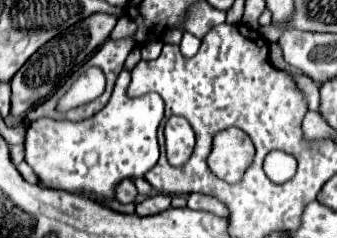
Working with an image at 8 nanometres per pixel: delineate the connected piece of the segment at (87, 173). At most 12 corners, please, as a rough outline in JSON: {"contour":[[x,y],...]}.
{"contour":[[160,96],[82,122],[38,118],[24,160],[44,184],[114,198],[158,162]]}

